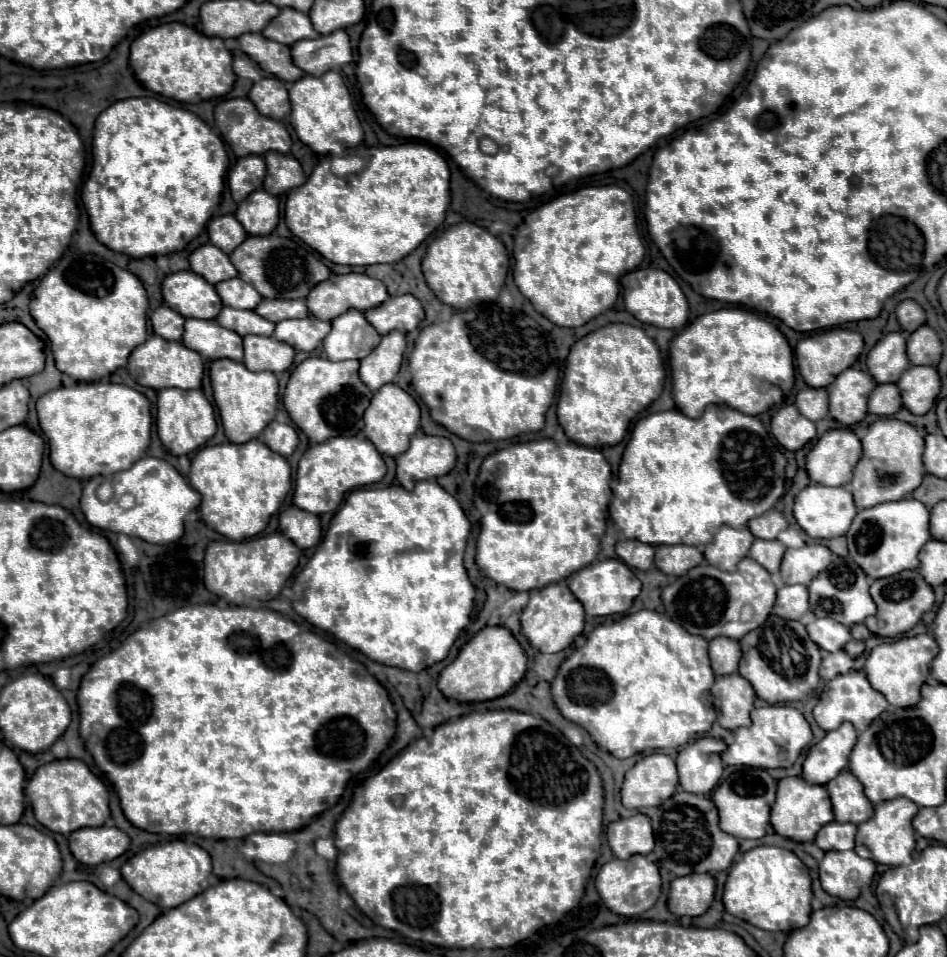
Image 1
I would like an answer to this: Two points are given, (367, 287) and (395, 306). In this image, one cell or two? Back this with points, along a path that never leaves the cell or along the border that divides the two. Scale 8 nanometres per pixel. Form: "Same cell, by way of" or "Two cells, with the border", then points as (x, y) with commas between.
Two cells, with the border (364, 312), (368, 311), (368, 309), (373, 309), (375, 306), (381, 305), (384, 301), (386, 301), (386, 299), (389, 299), (391, 297)

